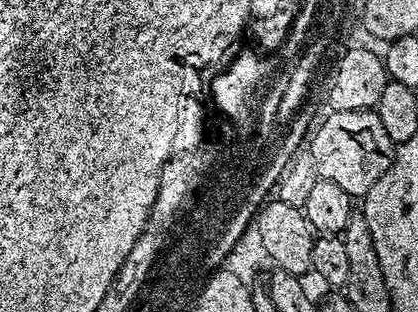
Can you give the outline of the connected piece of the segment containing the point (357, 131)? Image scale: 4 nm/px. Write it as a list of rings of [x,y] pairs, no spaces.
[[[361,109],[343,113],[334,111],[329,115],[331,117],[323,119],[322,126],[320,121],[308,141],[317,176],[328,183],[336,183],[336,187],[351,199],[365,198],[376,179],[380,179],[393,163],[396,143],[388,139],[388,131],[384,131],[384,123],[380,123],[377,112]]]

